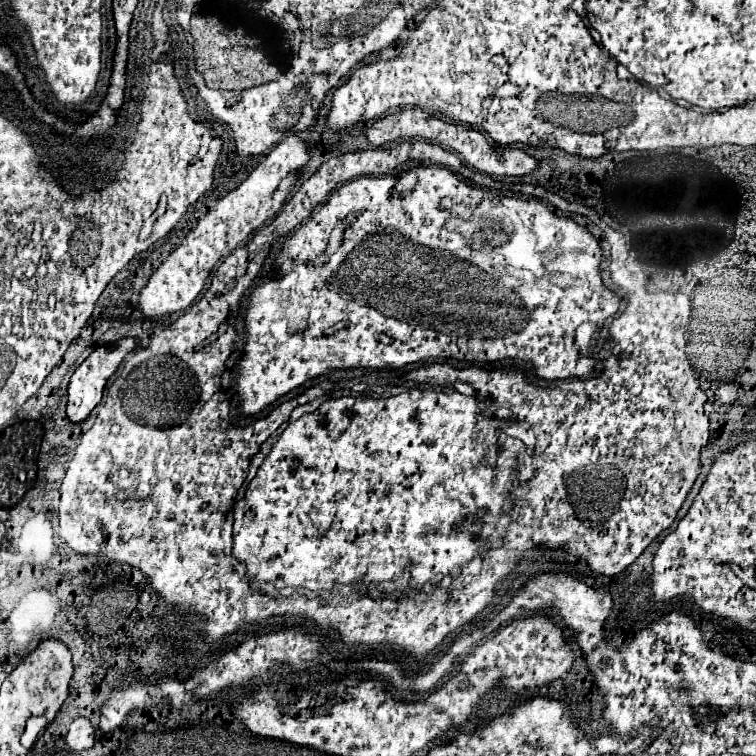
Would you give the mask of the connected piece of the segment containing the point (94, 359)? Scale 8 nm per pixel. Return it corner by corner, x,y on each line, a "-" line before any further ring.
123,338
115,344
105,344
105,346
97,346
89,356
87,360
75,370
75,374
71,376
71,382
69,382
69,402
67,402
67,418
71,422
81,422
89,416
89,412
101,402
103,398
103,388
107,384
107,380
117,372
119,364
123,362
123,358
135,350
139,344
139,338

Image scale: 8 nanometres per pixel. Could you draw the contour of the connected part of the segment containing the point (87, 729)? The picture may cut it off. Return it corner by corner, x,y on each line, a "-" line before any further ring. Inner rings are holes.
77,718
71,722
69,732
65,742
69,744
71,750
87,750
95,744
95,728
91,726
91,722
87,718

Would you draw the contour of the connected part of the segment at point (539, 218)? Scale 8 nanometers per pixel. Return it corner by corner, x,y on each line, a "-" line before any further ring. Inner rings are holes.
437,166
419,168
417,176
419,176
419,184
411,192
407,192
403,198
395,196
393,192
393,186
397,182
393,176
383,176
383,178
363,176
363,178
351,180
343,184
341,188
337,188
331,194
331,198
319,210
315,210
311,218
285,242
283,250
277,254
277,260
275,260
277,272
281,276
273,276
265,284
261,284
261,288
255,288
251,294
251,302
247,306
247,316
245,316
247,344
245,344
245,354
241,358
241,364
239,364
239,376
235,380
235,388
241,400
241,412
257,414
265,406
281,398
283,394
335,368
353,368
353,366
401,368
405,364
421,362
429,358
453,358
461,362
499,362
505,358
519,358
519,360
533,362
535,374
545,380
589,376
589,372
593,370
593,360
581,358
579,348
575,346
575,330
583,322
601,324
603,320
607,320
619,310
619,296
607,290
601,282
599,242
583,226
579,226
571,218
555,216
539,200
533,200
533,198
525,200
525,198
515,198
515,196
499,198
491,194
489,190
483,190
473,184
465,184
447,168
437,168
-
441,198
449,198
451,208
439,210
437,204

